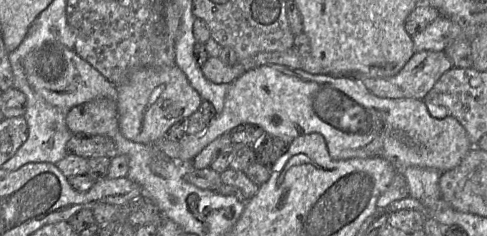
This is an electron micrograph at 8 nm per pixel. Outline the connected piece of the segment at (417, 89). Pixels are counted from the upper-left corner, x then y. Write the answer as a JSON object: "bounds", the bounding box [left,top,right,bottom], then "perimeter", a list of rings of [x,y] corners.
{"bounds":[358,51,453,100],"perimeter":[[[443,51],[415,52],[398,74],[388,78],[358,78],[375,96],[423,100],[439,78],[453,68]]]}

